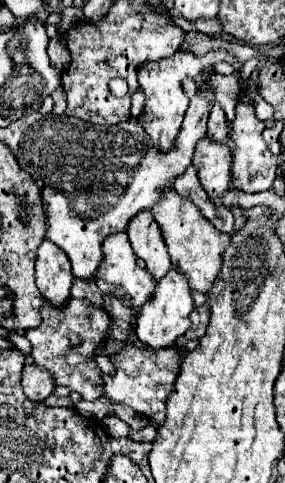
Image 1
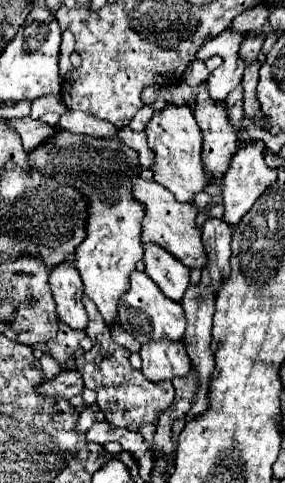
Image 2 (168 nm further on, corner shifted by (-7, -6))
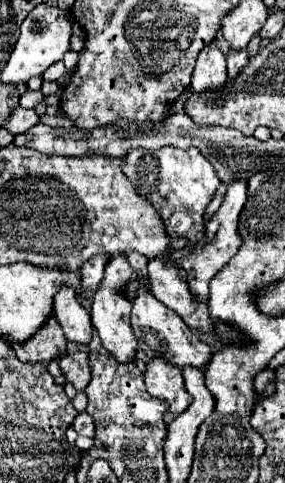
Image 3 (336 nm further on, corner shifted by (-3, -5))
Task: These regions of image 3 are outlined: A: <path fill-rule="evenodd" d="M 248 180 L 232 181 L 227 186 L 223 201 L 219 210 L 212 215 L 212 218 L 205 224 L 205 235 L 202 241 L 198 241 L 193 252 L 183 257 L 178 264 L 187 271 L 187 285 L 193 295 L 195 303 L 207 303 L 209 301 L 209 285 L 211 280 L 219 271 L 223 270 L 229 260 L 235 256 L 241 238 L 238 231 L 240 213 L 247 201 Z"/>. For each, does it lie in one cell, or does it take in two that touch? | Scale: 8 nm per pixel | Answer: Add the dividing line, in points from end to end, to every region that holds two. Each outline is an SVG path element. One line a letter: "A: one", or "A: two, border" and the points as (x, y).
A: one

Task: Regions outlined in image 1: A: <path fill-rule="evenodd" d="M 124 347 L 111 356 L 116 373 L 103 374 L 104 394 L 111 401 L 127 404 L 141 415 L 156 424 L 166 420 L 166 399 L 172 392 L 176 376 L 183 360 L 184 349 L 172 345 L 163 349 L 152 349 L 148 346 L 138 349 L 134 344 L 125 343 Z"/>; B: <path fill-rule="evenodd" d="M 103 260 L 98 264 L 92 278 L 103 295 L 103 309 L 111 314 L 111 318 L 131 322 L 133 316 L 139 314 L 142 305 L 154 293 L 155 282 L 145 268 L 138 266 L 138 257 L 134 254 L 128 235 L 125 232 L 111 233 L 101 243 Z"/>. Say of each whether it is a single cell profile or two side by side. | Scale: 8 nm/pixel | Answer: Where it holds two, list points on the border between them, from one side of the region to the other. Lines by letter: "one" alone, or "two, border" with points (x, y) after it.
A: one
B: one

